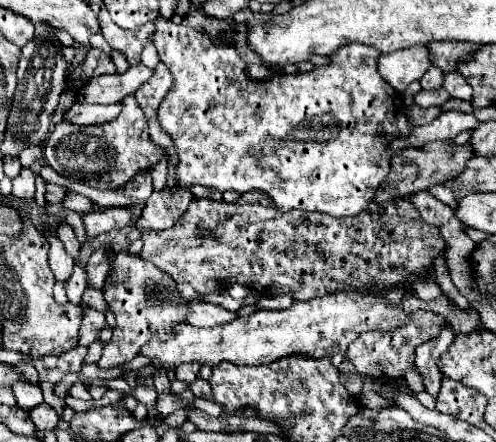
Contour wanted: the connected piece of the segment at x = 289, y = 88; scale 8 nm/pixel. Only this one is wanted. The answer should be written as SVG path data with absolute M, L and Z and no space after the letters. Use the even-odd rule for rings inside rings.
M163 21L157 25L157 31L153 35L153 43L157 47L159 59L169 67L171 75L173 75L173 89L167 93L167 97L161 101L159 105L159 123L161 129L173 139L173 147L175 153L179 157L179 165L177 169L177 185L189 189L191 185L199 183L211 189L219 189L223 191L237 191L237 193L247 193L253 189L265 191L271 195L271 199L275 201L275 205L279 205L281 211L289 211L289 209L303 209L303 211L321 211L333 217L347 217L347 215L357 215L359 211L363 211L375 197L379 185L387 179L389 173L389 161L391 157L403 149L403 147L423 147L425 143L437 141L437 139L453 139L457 137L461 131L465 129L475 129L479 123L473 115L461 113L461 111L447 111L441 113L431 125L423 125L423 127L413 127L411 121L405 115L405 107L401 101L401 95L395 93L395 89L391 89L391 85L387 85L387 81L383 81L383 77L379 77L377 71L377 61L379 61L379 51L371 49L367 45L359 45L359 43L351 43L351 45L343 45L343 49L339 49L339 53L335 53L335 57L331 57L331 61L327 65L319 65L309 73L293 73L293 75L273 75L269 81L255 81L249 79L245 75L245 63L239 59L235 47L231 45L215 45L205 33L199 33L191 27L185 25L175 25L173 21Z

